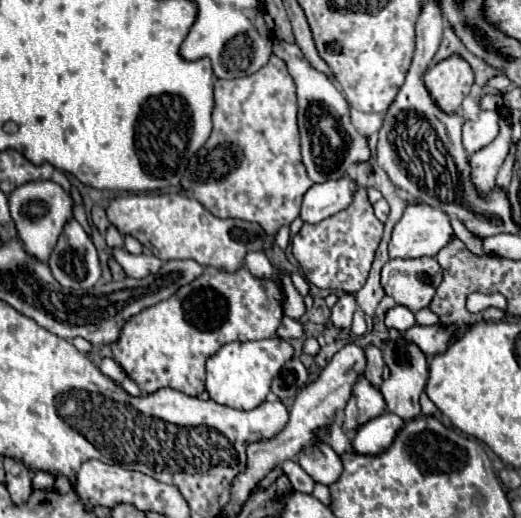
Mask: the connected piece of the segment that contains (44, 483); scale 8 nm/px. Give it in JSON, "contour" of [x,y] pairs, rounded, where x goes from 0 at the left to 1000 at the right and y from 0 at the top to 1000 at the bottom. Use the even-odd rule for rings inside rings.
{"contour":[[[71,909],[61,923],[61,942],[75,946],[96,946],[102,942],[106,921],[92,911]]]}

